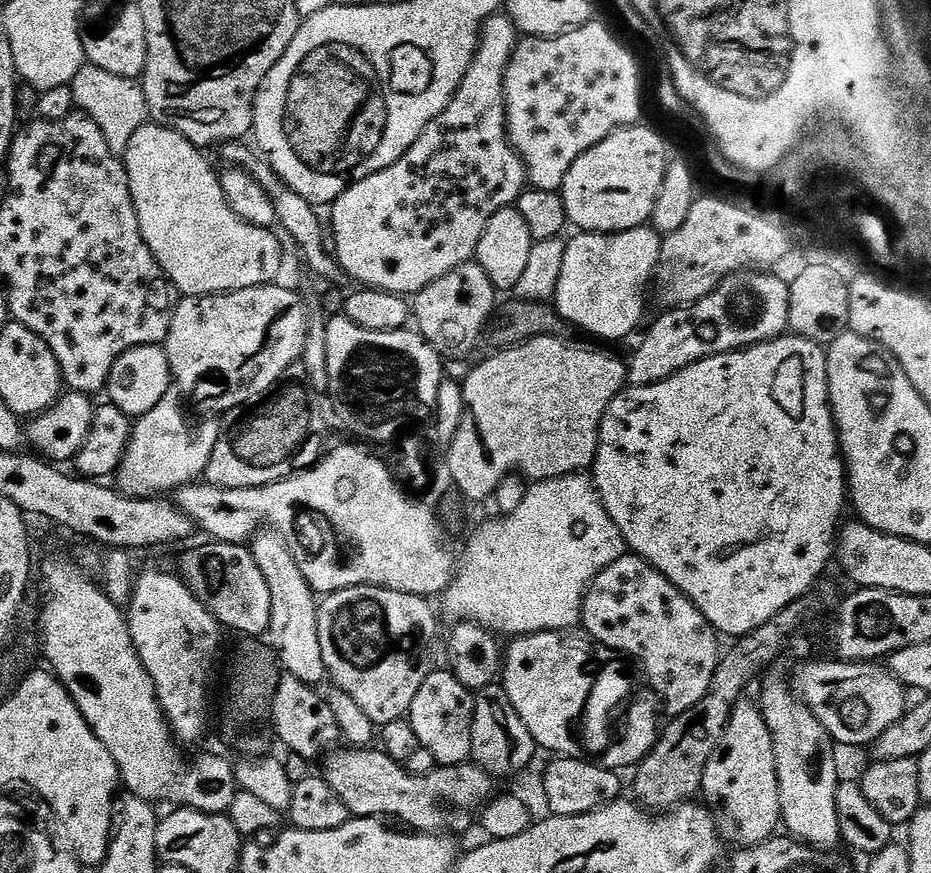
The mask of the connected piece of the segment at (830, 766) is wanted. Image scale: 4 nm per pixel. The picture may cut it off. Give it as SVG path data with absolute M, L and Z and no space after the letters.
M772 680L760 692L758 699L760 713L772 735L772 750L776 773L778 774L778 794L780 795L780 818L783 827L788 827L787 835L791 839L807 844L809 848L825 850L841 843L840 815L836 809L836 756L832 753L834 741L832 735L820 725L806 705L801 702L787 683Z

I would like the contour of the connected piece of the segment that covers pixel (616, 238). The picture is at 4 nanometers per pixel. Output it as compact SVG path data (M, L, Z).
M651 226L615 234L586 232L569 239L554 297L560 317L600 340L626 339L644 316L644 291L656 275L661 243L661 233Z

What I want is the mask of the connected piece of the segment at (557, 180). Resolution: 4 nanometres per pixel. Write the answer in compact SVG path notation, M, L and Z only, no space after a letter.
M590 22L578 30L567 32L561 36L524 38L517 43L515 50L512 51L512 57L504 75L504 109L508 119L508 141L512 143L513 150L520 155L520 161L524 163L524 174L527 183L532 188L546 190L547 192L560 192L564 187L564 179L570 170L570 166L574 166L574 162L578 162L578 158L582 158L582 154L586 154L586 150L598 146L598 142L602 142L607 136L612 135L613 132L619 129L636 126L641 123L640 68L636 65L635 58L612 37L611 30L604 24L596 23Z

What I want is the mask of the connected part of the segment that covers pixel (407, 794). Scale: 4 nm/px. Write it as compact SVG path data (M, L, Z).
M356 748L353 752L340 751L333 751L323 761L322 775L356 818L389 816L392 820L409 824L404 826L417 833L448 838L453 835L451 832L464 832L471 824L475 825L494 792L493 777L471 762L438 766L430 774L413 776L383 751L367 752L364 748Z

